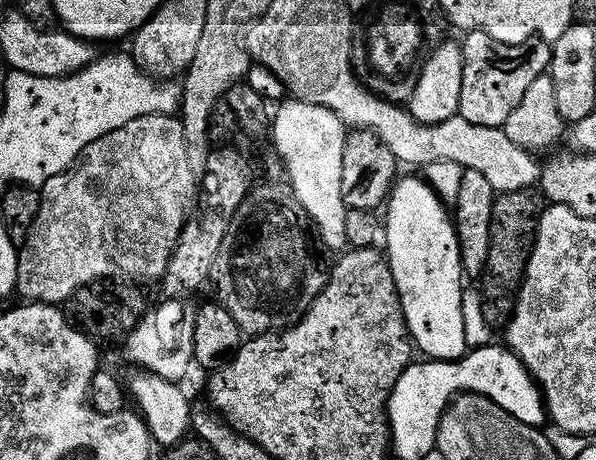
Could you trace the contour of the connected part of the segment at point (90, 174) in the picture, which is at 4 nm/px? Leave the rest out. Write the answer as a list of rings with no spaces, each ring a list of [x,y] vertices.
[[[151,112],[145,116],[134,118],[126,122],[126,126],[118,126],[118,130],[110,130],[110,134],[102,134],[94,142],[90,142],[77,156],[76,161],[66,170],[54,174],[45,184],[39,185],[40,205],[38,214],[28,231],[28,237],[19,245],[16,257],[18,258],[18,274],[16,275],[16,292],[25,301],[39,302],[41,304],[59,305],[67,301],[78,286],[89,284],[95,280],[103,281],[104,276],[121,276],[124,282],[135,282],[137,285],[144,284],[147,280],[159,281],[167,270],[171,254],[175,250],[175,244],[179,242],[180,232],[185,226],[188,212],[188,203],[192,195],[198,192],[198,178],[190,170],[190,161],[186,159],[186,138],[182,138],[182,126],[175,115],[162,112]]]

